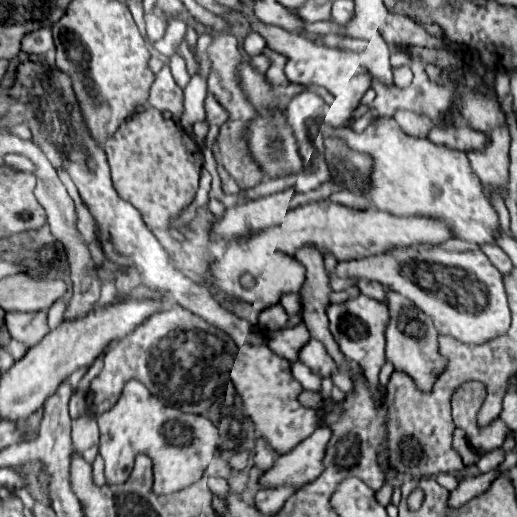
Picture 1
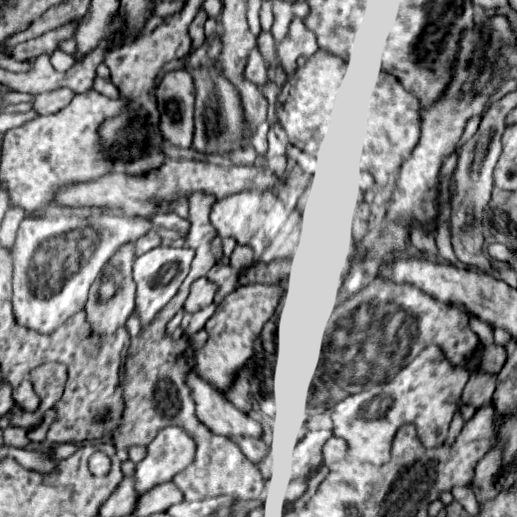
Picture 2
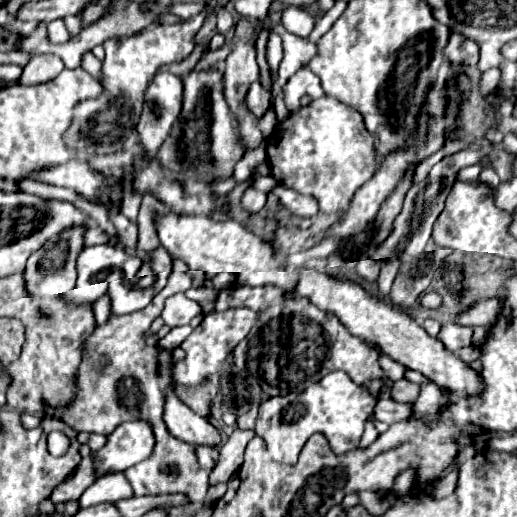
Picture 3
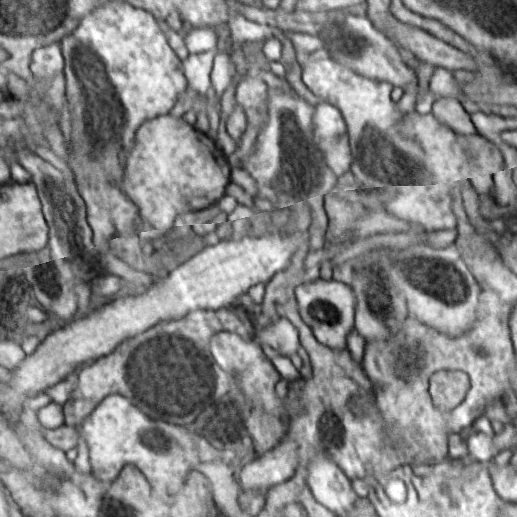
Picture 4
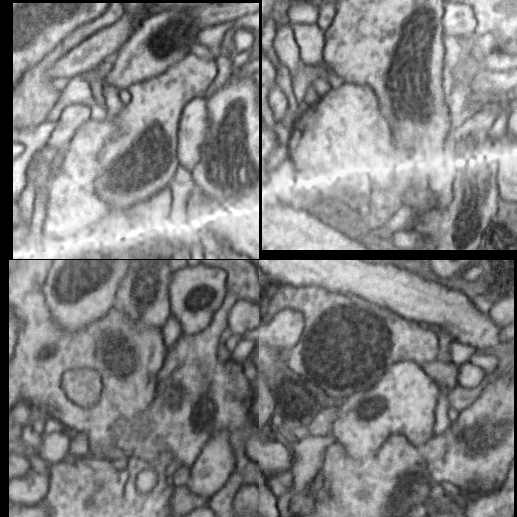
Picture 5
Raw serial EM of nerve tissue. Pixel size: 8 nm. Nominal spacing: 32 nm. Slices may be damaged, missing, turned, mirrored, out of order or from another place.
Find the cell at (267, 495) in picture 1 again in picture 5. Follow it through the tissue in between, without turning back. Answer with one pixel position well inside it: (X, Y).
(285, 484)

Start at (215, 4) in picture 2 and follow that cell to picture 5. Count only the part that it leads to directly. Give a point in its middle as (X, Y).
(242, 40)

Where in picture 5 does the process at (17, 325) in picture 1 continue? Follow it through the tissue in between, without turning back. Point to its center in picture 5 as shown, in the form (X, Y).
(504, 314)

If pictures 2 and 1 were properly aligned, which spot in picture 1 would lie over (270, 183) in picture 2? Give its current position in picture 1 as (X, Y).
(232, 226)

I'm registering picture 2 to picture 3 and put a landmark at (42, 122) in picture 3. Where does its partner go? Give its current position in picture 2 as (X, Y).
(62, 147)

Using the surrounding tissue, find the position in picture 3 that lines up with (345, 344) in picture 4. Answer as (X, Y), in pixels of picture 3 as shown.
(114, 305)

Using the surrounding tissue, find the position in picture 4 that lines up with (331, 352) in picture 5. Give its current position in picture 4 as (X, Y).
(186, 379)

